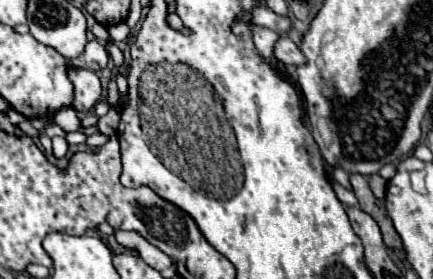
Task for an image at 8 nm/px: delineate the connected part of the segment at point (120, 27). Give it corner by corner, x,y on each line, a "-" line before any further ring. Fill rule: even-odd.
125,22
121,24
115,24
115,26
109,26
109,36
113,42
121,42
121,40
127,40
129,36
129,28

